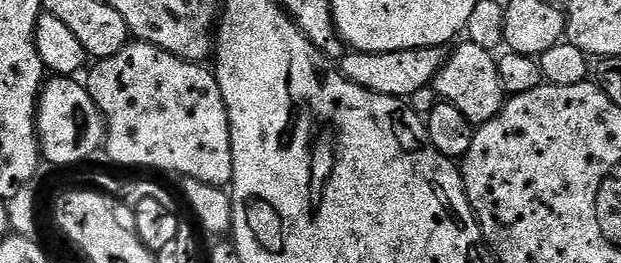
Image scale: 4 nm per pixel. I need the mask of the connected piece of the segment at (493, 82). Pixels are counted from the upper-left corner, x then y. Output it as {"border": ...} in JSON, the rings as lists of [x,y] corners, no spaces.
{"border":[[[467,40],[461,41],[456,48],[453,54],[451,51],[445,57],[444,67],[436,77],[434,89],[437,99],[458,108],[458,112],[462,112],[462,116],[466,116],[466,120],[473,124],[494,120],[506,101],[502,80],[498,80],[497,55]]]}

